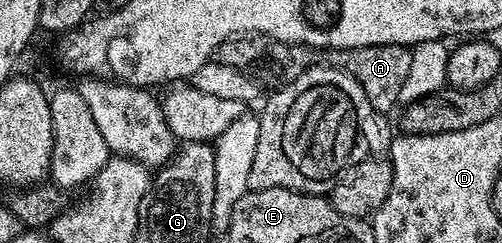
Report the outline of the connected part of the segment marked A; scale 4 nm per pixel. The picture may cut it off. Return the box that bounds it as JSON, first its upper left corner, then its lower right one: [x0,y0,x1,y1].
[216,34,412,114]

